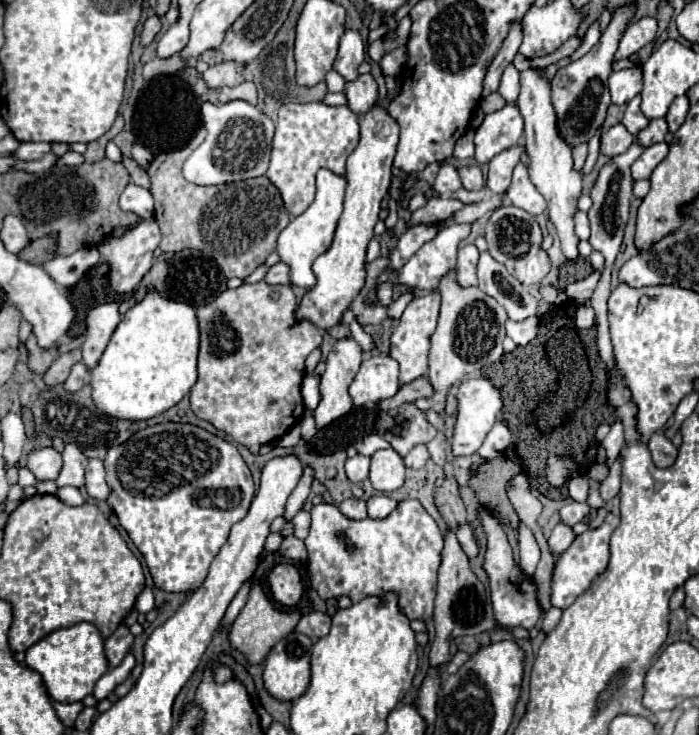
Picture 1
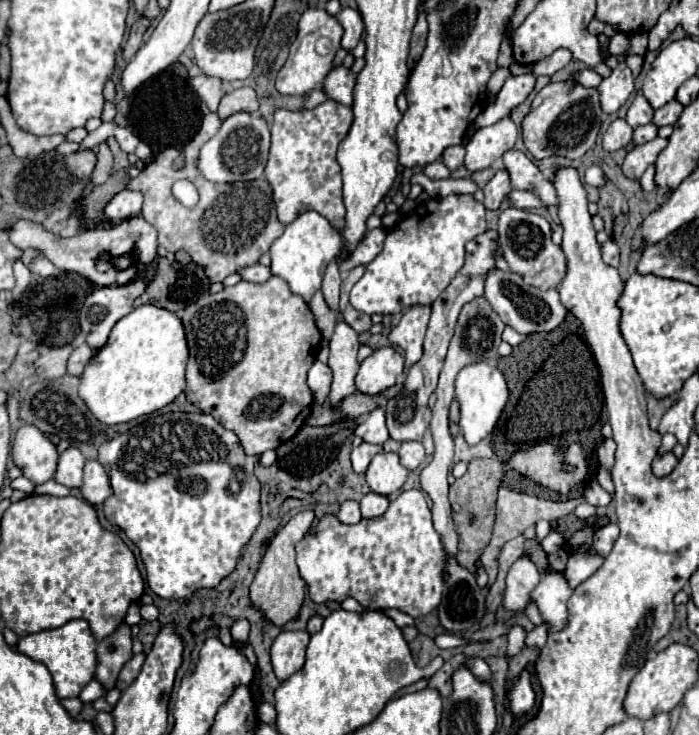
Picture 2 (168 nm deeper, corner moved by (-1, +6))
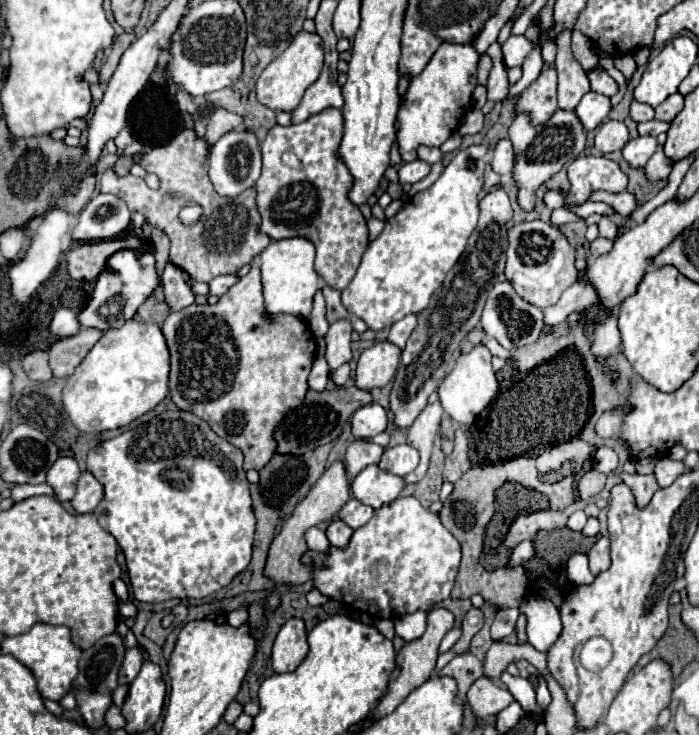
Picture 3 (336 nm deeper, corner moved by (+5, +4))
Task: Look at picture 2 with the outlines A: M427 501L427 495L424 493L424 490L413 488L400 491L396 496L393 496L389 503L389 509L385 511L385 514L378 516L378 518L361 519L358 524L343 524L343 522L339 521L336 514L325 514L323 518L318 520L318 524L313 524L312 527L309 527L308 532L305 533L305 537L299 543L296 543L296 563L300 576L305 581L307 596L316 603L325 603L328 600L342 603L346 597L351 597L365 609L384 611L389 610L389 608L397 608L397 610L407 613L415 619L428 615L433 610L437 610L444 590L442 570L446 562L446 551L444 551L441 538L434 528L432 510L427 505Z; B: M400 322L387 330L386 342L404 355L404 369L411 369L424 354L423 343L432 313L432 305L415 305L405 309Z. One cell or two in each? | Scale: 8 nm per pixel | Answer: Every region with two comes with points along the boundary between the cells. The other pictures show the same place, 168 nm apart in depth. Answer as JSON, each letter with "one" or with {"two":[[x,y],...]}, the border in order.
{"A":"one","B":"one"}

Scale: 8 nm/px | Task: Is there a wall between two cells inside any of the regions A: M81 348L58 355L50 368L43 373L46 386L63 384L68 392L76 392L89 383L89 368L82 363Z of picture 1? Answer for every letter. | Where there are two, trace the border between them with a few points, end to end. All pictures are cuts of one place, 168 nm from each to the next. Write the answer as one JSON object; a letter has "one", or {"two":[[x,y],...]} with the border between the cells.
{"A":{"two":[[81,361],[78,361],[70,369],[63,383]]}}

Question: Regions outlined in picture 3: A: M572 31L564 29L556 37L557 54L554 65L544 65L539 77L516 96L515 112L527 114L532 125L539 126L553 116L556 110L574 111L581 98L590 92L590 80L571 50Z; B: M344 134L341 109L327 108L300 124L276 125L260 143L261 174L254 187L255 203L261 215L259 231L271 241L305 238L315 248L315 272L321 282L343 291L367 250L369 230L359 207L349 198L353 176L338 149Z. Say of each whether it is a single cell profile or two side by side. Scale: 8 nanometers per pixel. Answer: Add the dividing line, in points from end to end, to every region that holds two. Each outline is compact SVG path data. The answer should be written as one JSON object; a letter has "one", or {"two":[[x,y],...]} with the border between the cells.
{"A":{"two":[[554,65],[557,74],[558,108]]},"B":"one"}

